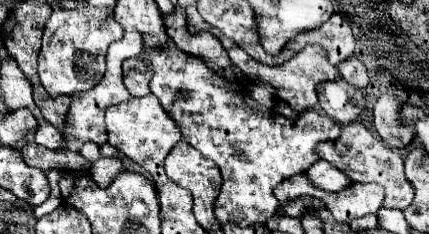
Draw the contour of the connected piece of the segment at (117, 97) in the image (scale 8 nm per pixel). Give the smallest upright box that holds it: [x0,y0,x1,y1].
[62,33,142,151]

